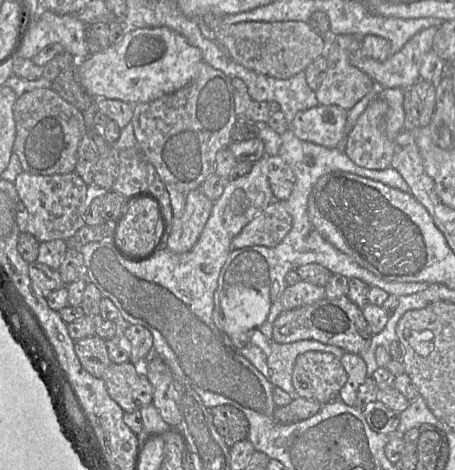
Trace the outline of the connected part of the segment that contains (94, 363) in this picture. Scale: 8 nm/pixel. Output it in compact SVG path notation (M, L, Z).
M97 335L75 341L75 352L82 366L95 377L101 377L112 363L106 342Z

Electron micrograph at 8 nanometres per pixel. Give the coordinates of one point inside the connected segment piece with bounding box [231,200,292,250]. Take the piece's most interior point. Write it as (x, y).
(270, 227)

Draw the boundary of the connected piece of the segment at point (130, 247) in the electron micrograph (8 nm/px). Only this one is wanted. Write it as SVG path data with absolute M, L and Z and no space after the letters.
M148 198L132 202L116 232L119 249L133 256L144 256L154 247L161 233L155 203Z

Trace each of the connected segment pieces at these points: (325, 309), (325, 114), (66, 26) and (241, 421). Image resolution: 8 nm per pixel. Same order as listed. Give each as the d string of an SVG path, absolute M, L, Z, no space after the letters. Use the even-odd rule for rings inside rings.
M347 295L337 299L324 298L313 304L283 311L276 318L272 332L273 340L279 344L316 340L354 354L365 352L371 344L372 336L362 309L351 302Z
M318 105L299 111L289 129L301 140L327 148L343 148L347 111L336 105Z
M45 11L38 18L30 14L19 48L19 57L32 59L46 46L58 43L77 60L90 54L85 42L86 24L72 15Z
M220 405L211 409L213 423L227 446L248 438L249 422L245 414L232 405Z

